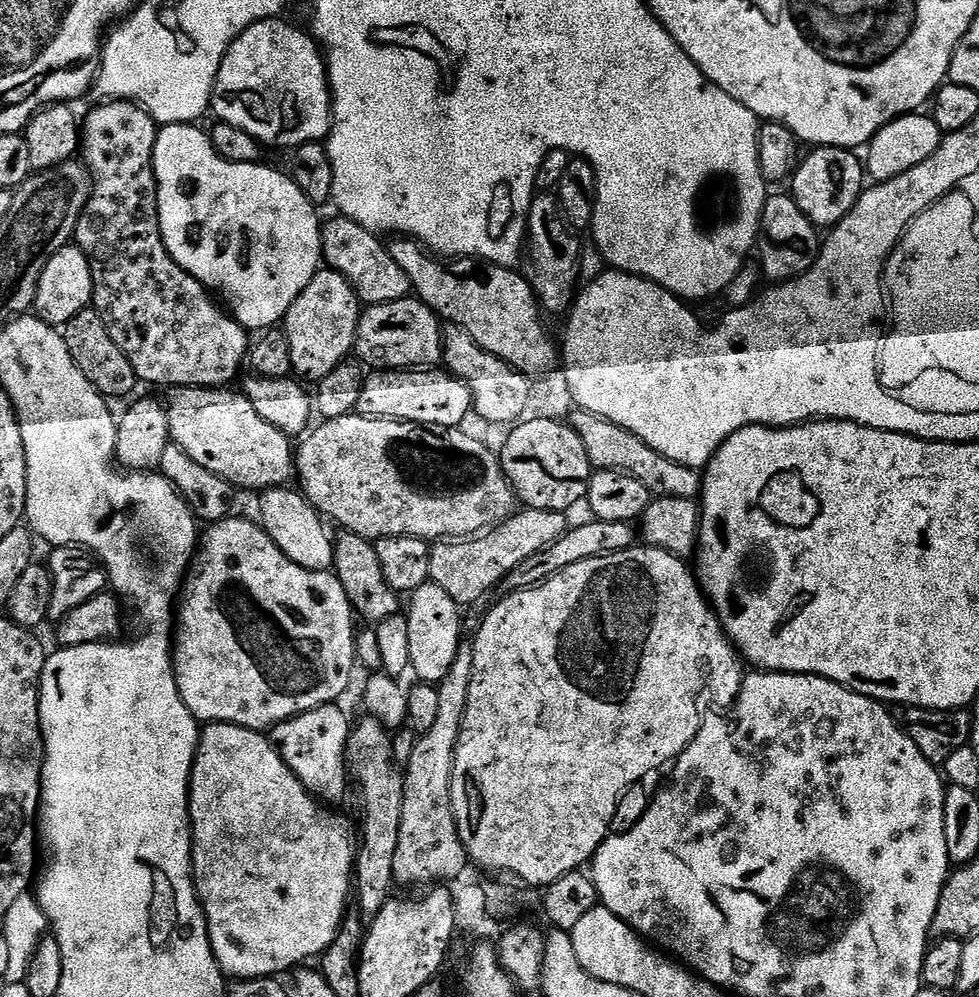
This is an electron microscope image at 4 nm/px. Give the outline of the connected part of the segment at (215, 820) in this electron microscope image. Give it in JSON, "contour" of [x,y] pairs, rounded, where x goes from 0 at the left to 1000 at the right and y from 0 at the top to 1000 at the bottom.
{"contour":[[[238,726],[207,727],[204,744],[200,748],[200,762],[196,766],[196,783],[192,785],[192,820],[196,824],[196,877],[200,884],[200,898],[204,901],[204,910],[208,912],[212,926],[212,940],[230,980],[241,983],[285,980],[285,975],[293,976],[318,964],[315,963],[318,959],[326,960],[347,936],[347,927],[351,924],[352,915],[356,914],[358,900],[362,895],[362,868],[366,851],[362,843],[360,847],[360,835],[354,824],[334,812],[339,813],[311,791],[306,781],[294,771],[270,734]]]}

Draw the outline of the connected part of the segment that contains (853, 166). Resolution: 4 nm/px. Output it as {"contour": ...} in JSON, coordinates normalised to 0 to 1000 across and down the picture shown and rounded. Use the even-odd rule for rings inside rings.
{"contour":[[[830,147],[829,152],[814,163],[807,182],[807,196],[815,203],[819,215],[838,231],[849,231],[854,228],[864,215],[876,203],[885,188],[885,169],[874,157],[873,151],[864,148]]]}

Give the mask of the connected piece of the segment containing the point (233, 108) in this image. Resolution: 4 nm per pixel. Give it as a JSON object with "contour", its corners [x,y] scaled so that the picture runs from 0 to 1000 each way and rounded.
{"contour":[[[290,18],[265,20],[263,24],[256,24],[229,53],[229,61],[225,63],[225,69],[215,93],[215,108],[218,113],[221,111],[220,119],[235,126],[243,126],[243,130],[251,130],[251,134],[255,134],[268,146],[274,147],[275,144],[278,148],[297,150],[303,148],[306,144],[321,144],[330,141],[339,131],[339,94],[335,87],[335,69],[327,45],[312,29],[311,32],[306,28],[301,28],[298,24],[293,24]]]}

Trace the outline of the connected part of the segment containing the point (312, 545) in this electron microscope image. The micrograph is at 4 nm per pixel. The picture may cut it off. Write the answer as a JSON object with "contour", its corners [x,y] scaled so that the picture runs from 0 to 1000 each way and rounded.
{"contour":[[[297,488],[276,489],[266,502],[265,525],[270,535],[282,545],[304,568],[316,570],[318,574],[333,574],[341,566],[341,542],[331,531],[332,523],[326,514],[311,501],[305,492]]]}

